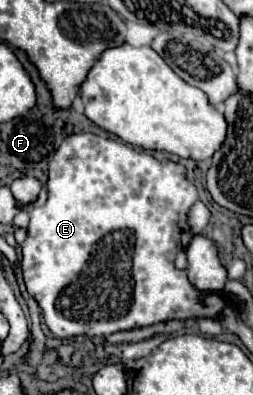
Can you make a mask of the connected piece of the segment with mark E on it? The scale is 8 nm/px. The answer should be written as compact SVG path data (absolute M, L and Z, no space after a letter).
M80 132L80 134L70 134L62 140L60 148L54 152L54 158L48 164L48 182L46 182L46 190L48 190L48 200L42 208L34 208L30 212L30 226L28 226L28 238L22 244L22 260L20 260L20 268L22 268L22 276L24 276L24 284L28 294L38 302L38 306L42 308L44 314L44 322L46 326L58 336L58 338L72 338L72 336L108 336L112 332L118 330L134 330L134 328L142 328L142 326L152 326L158 322L168 322L168 320L188 320L188 318L222 318L224 316L224 308L232 306L236 308L236 296L230 292L200 292L196 290L190 280L186 278L184 270L178 270L174 266L174 258L178 252L186 250L186 246L192 240L192 232L190 232L190 224L188 224L188 210L194 206L194 202L198 200L198 190L192 182L188 182L186 178L186 168L178 162L166 160L160 162L156 160L152 154L148 152L138 152L132 146L124 144L124 142L116 142L110 138L102 138L98 134L92 132Z

